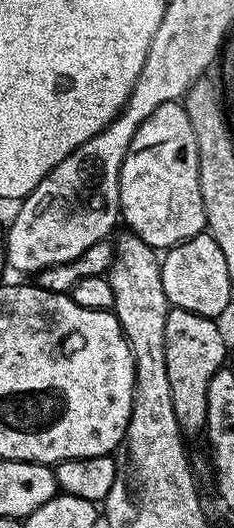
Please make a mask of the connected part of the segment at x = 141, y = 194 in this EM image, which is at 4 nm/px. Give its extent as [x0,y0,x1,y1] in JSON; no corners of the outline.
[119,103,206,250]

